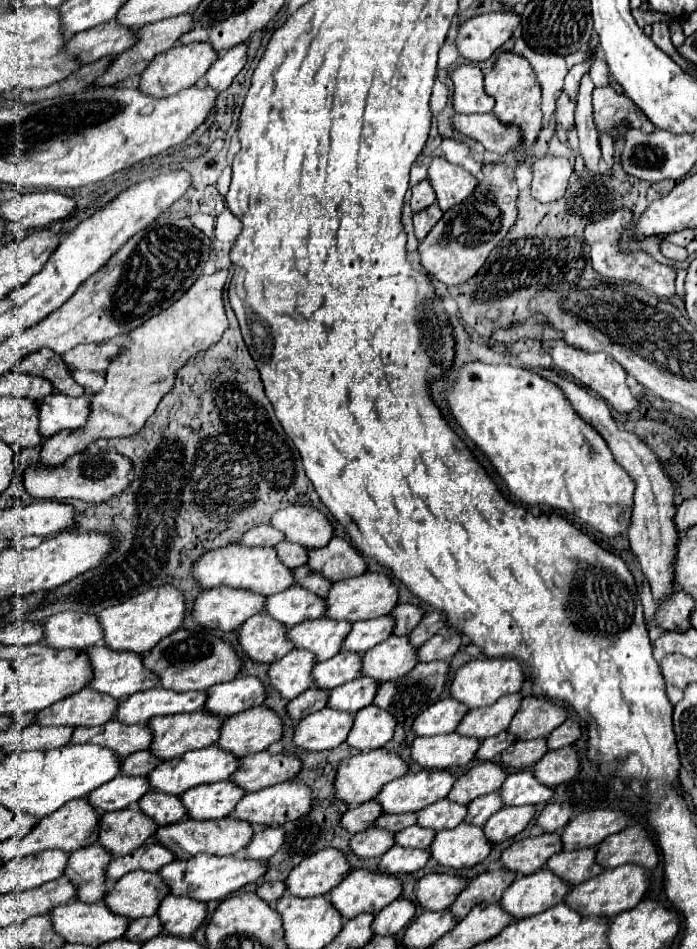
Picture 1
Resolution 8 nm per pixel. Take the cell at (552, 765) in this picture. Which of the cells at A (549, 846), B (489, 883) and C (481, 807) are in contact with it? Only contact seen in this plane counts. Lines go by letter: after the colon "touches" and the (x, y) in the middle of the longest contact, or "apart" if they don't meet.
A: apart
B: apart
C: apart

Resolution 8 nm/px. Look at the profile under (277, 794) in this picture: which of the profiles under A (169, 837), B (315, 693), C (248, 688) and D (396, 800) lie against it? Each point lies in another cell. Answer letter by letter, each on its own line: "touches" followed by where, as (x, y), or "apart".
A: touches (243, 820)
B: apart
C: apart
D: apart

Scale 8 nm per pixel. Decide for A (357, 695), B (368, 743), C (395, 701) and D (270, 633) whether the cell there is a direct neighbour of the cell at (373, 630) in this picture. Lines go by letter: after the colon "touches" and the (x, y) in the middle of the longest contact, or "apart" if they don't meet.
A: apart
B: apart
C: apart
D: apart

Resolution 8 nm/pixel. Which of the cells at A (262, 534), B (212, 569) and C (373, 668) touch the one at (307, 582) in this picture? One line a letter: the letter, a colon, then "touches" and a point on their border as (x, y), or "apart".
A: apart
B: touches (294, 577)
C: apart

